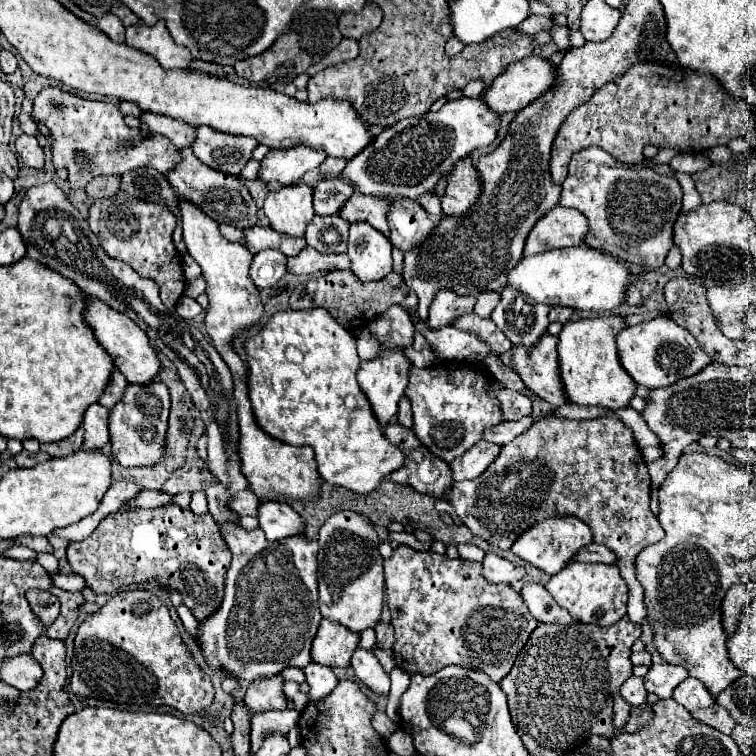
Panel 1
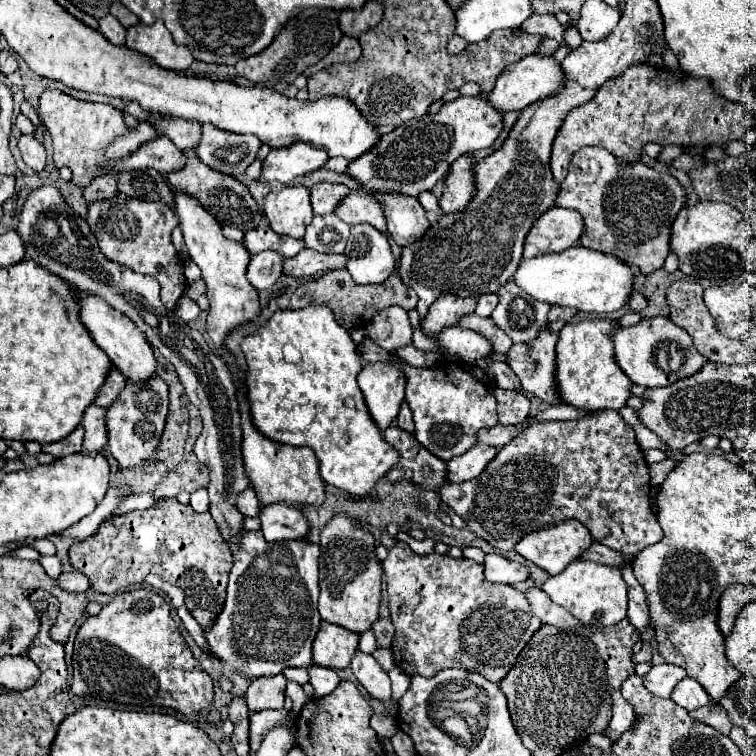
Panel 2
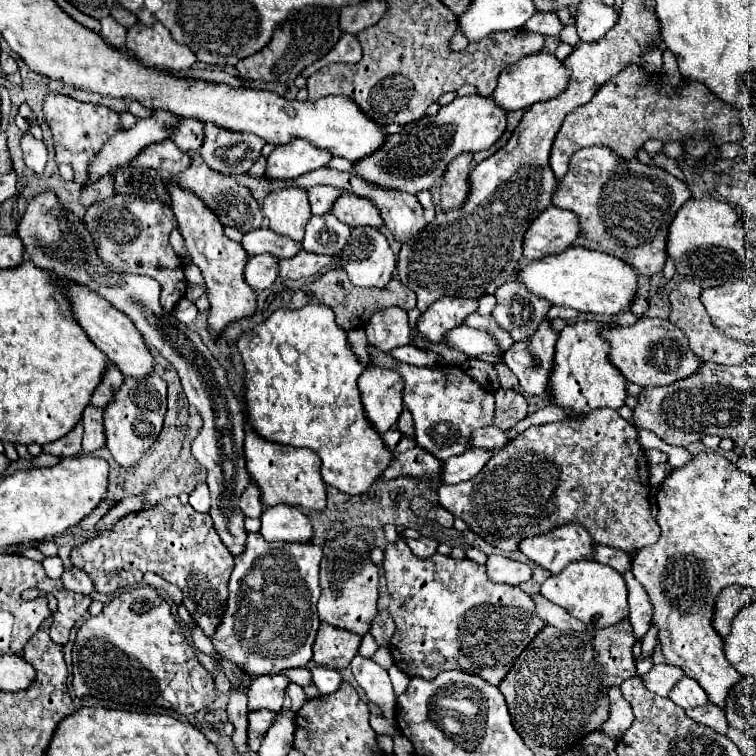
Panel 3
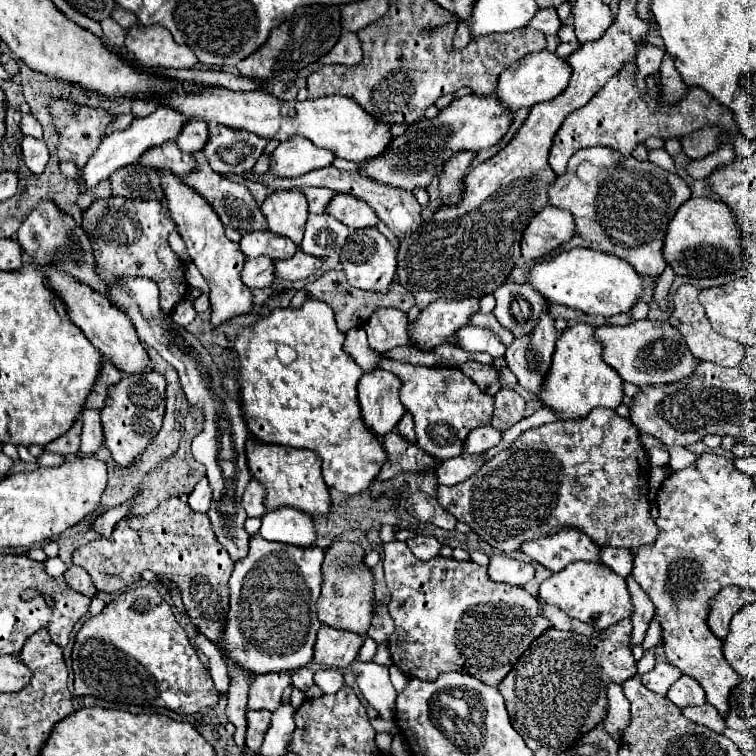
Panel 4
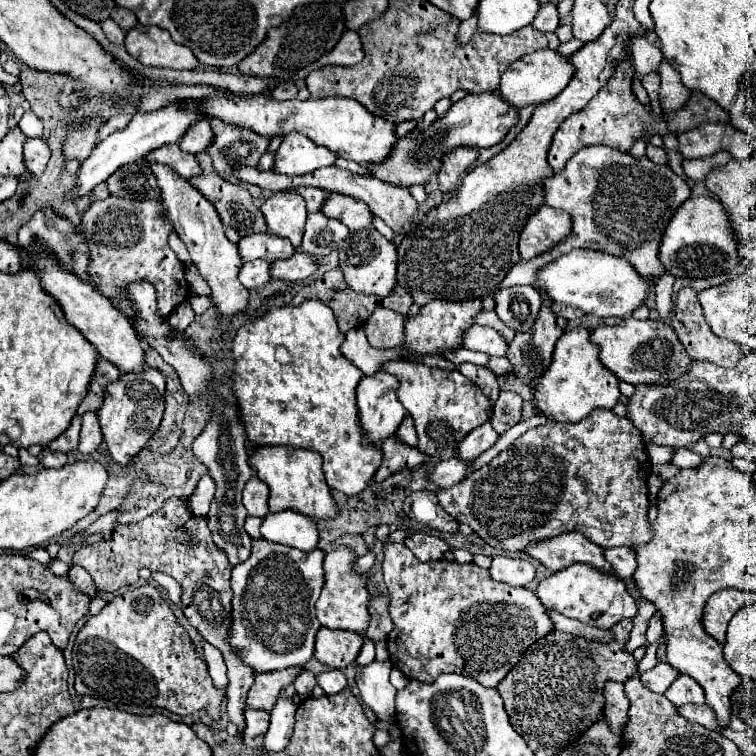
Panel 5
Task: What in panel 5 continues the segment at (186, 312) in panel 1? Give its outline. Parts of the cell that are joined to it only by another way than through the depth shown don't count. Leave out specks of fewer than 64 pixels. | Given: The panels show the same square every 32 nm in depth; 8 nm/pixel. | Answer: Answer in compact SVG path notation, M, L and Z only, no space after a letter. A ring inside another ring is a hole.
M188 302L180 304L170 316L168 316L168 322L170 326L174 326L174 332L180 332L180 330L186 330L186 326L194 320L194 312L190 308Z

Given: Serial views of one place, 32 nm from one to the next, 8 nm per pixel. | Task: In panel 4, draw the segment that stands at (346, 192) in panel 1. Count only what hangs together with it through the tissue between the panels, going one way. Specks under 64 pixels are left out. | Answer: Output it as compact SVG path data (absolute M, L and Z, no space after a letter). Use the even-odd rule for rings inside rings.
M302 188L300 190L306 200L308 200L308 210L310 214L320 214L326 210L326 204L330 202L330 198L336 194L336 192L330 192L330 190L324 190L324 188Z

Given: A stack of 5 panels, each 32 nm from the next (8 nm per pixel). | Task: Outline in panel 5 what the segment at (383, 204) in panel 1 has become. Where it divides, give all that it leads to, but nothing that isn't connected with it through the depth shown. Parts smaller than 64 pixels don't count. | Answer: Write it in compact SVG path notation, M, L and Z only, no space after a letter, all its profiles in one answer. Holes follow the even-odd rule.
M330 194L322 208L320 208L328 218L336 218L342 224L346 224L350 230L362 230L372 226L372 212L370 208L360 202L360 200L352 200L348 196L340 196L340 194Z

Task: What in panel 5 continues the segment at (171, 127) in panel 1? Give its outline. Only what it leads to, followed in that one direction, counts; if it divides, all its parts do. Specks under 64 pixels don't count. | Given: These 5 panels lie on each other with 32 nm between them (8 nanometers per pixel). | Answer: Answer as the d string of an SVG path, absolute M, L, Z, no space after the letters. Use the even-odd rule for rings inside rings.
M200 120L180 140L180 148L184 148L184 152L190 152L190 154L206 152L208 144L212 144L212 126L208 120Z

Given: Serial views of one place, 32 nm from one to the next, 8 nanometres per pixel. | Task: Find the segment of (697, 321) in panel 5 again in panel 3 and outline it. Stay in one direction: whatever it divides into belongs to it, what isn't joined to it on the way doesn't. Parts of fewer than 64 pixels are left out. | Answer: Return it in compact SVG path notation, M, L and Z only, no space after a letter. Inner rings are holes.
M680 282L680 284L670 292L670 306L672 306L672 312L670 312L670 318L668 318L668 320L670 320L674 326L678 326L678 328L688 336L688 342L690 342L692 352L696 352L696 356L700 356L702 360L706 360L706 362L716 362L716 364L724 364L724 366L742 364L742 362L750 356L750 348L744 346L744 342L738 342L738 340L726 338L726 336L720 336L720 332L712 326L704 304L700 302L700 292L702 292L702 288L700 288L698 284Z

